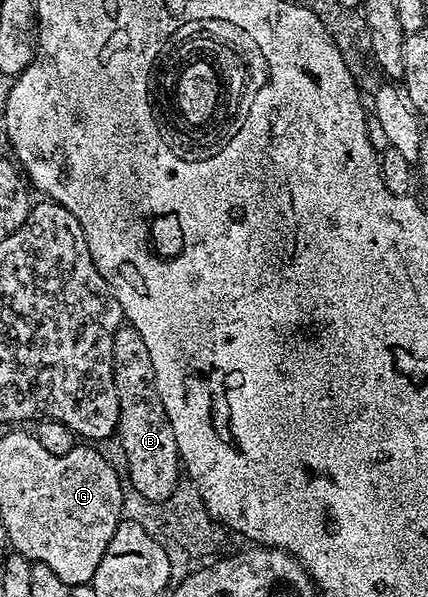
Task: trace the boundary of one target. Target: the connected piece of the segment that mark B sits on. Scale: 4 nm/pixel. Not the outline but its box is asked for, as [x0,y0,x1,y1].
[113,326,181,502]

